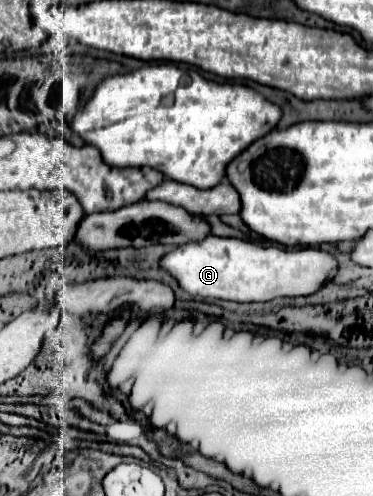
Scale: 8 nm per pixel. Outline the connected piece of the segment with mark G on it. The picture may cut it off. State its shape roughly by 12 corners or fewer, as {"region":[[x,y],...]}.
{"region":[[208,235],[160,257],[192,297],[310,295],[336,273],[320,249]]}

